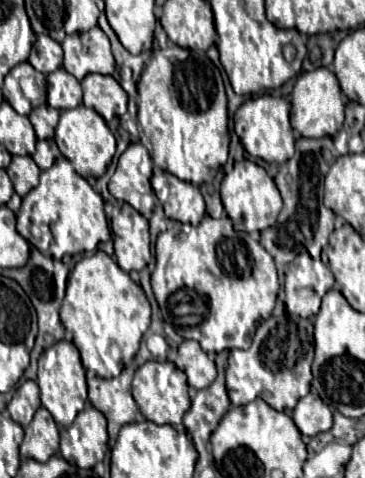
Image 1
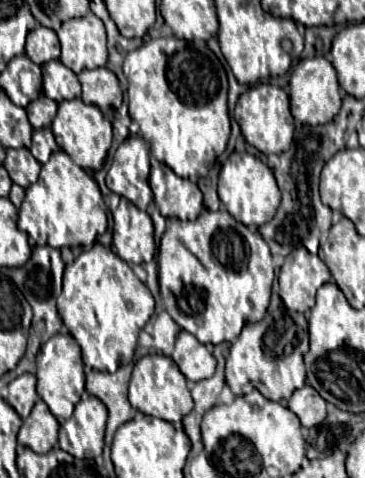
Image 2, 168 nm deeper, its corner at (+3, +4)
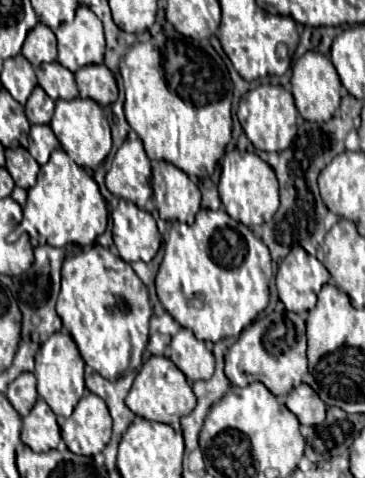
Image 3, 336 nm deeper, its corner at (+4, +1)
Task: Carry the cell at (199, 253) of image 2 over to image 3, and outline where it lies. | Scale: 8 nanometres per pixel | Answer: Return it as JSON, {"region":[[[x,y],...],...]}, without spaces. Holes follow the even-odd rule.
{"region":[[[203,208],[203,218],[196,218],[193,225],[175,224],[171,228],[171,236],[165,242],[163,262],[157,274],[157,296],[165,310],[183,328],[189,328],[199,340],[217,342],[227,336],[237,336],[269,304],[269,260],[267,246],[255,238],[247,226],[233,222],[225,210],[213,212]]]}

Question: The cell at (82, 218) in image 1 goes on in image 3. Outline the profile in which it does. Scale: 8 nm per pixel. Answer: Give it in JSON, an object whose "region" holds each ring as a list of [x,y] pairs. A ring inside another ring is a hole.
{"region":[[[57,148],[49,162],[41,166],[37,184],[29,188],[26,204],[23,207],[23,219],[19,228],[40,245],[65,246],[69,242],[85,246],[93,244],[99,234],[107,227],[107,203],[99,192],[97,182],[73,162],[73,158]]]}

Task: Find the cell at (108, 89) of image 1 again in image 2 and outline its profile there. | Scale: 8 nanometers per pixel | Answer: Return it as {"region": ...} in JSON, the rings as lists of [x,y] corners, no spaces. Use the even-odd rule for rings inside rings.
{"region":[[[106,67],[84,69],[78,73],[78,81],[82,85],[82,101],[88,105],[96,105],[102,111],[116,109],[116,91],[118,91],[118,107],[122,105],[122,89],[116,83],[116,75]]]}

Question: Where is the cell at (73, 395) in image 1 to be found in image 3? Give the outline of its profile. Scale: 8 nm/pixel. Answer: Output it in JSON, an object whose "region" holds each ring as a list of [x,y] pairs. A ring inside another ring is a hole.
{"region":[[[55,332],[39,348],[39,352],[35,356],[35,370],[33,370],[33,374],[37,378],[37,392],[51,406],[51,410],[57,416],[69,418],[71,412],[73,412],[73,408],[81,400],[81,396],[85,392],[83,368],[85,368],[85,362],[83,362],[83,358],[79,354],[79,348],[77,348],[75,340],[69,334]]]}

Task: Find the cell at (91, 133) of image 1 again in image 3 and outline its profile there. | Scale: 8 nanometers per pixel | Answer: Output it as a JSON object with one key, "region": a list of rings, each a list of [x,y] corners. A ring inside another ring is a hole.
{"region":[[[73,98],[73,100],[57,100],[55,114],[49,124],[61,142],[63,150],[83,168],[95,170],[111,150],[111,130],[109,122],[103,114],[103,108],[89,98]]]}

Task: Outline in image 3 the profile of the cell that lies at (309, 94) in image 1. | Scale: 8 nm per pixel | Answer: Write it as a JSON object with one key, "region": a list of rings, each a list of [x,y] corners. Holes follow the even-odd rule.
{"region":[[[305,52],[295,64],[293,64],[293,96],[295,96],[295,106],[299,114],[309,120],[309,122],[325,122],[329,120],[335,110],[339,108],[339,90],[341,90],[341,80],[331,64],[331,60],[319,52]]]}

